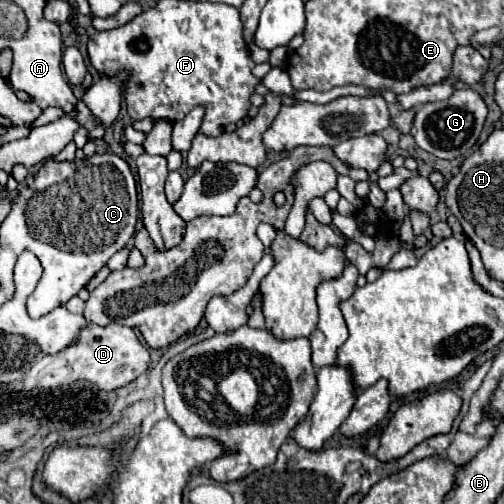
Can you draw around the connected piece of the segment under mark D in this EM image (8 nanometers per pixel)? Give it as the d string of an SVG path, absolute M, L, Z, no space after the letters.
M89 324L89 328L81 332L77 344L65 348L65 352L41 358L25 376L23 390L37 394L41 390L61 388L77 380L89 380L101 390L119 390L129 382L133 382L139 374L147 372L147 368L149 368L149 350L135 336L133 328L125 328L121 324L109 324L105 328Z

